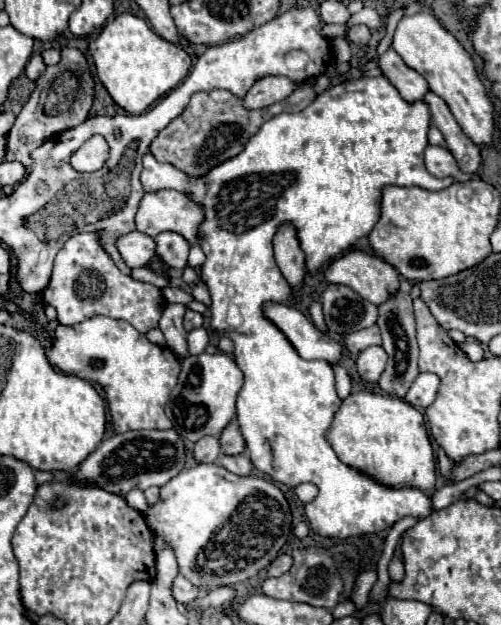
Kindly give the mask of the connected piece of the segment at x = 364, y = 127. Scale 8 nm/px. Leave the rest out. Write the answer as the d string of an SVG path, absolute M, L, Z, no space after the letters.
M360 77L360 79L352 79L352 81L344 81L344 83L338 83L338 85L332 85L330 89L326 89L322 95L318 95L306 109L302 109L300 113L280 113L276 117L272 117L270 121L266 121L258 133L246 143L244 151L234 157L234 159L228 159L224 161L222 165L214 167L212 171L208 171L204 177L198 177L198 179L192 179L188 175L184 175L182 171L178 171L176 167L168 165L168 163L158 163L150 153L146 153L144 157L144 169L140 173L140 181L142 181L142 187L146 193L154 193L154 191L160 191L160 189L176 189L176 191L188 191L192 195L192 199L196 203L202 203L204 209L206 209L206 221L202 223L202 241L200 241L200 247L206 255L206 261L204 265L200 267L200 279L204 281L204 285L208 285L208 291L210 291L210 297L212 297L212 305L210 305L210 311L212 311L212 321L210 321L210 327L212 331L220 333L220 335L226 335L234 341L234 359L236 359L236 365L240 367L240 371L244 373L244 385L238 393L238 401L236 401L236 421L238 421L238 427L240 427L240 433L246 441L246 449L248 449L248 457L252 461L252 465L264 473L268 479L272 481L278 481L278 483L284 483L288 487L296 487L300 483L312 483L318 487L318 497L310 503L306 503L306 517L310 521L310 527L314 533L322 535L322 537L334 537L334 539L348 539L348 537L358 537L358 535L370 535L370 533L380 533L380 531L386 531L390 529L396 521L400 521L402 517L406 515L414 515L418 519L424 519L432 513L430 509L430 497L420 491L420 489L390 489L390 487L384 487L384 485L378 485L374 479L362 475L360 471L344 465L338 455L334 453L330 441L326 441L326 429L330 429L330 421L334 419L334 413L338 411L338 405L342 405L342 401L338 399L336 395L336 389L334 389L334 369L328 361L306 361L302 359L296 349L290 345L290 341L284 337L284 333L274 327L264 315L262 315L262 303L264 301L278 301L288 306L295 305L295 298L289 284L286 282L276 261L274 261L274 255L272 255L272 237L278 229L278 223L282 221L290 221L296 231L298 231L298 239L300 239L300 247L305 253L306 267L311 274L315 274L320 270L320 267L324 263L328 263L330 259L342 255L344 251L348 251L360 237L368 235L372 231L372 227L378 223L378 217L380 217L380 201L382 201L382 189L386 185L418 185L422 189L430 189L430 191L442 191L446 187L450 187L454 183L452 177L446 177L446 179L436 179L436 181L430 181L430 173L426 171L424 167L424 149L428 145L428 129L430 129L430 107L426 105L426 101L414 101L414 103L408 103L400 97L400 93L396 91L396 87L384 77Z

